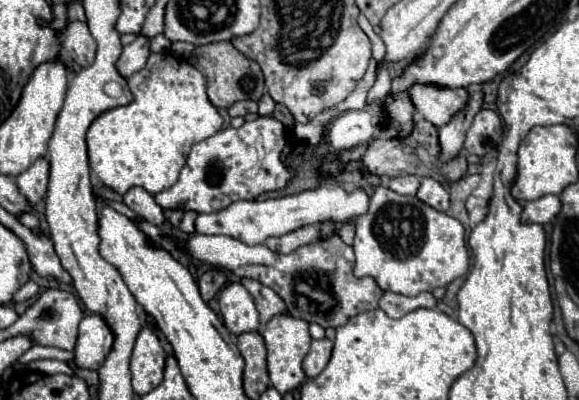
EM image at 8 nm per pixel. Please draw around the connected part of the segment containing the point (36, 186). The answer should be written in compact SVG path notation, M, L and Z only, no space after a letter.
M41 157L17 177L17 187L29 199L29 203L35 205L45 197L47 181L49 181L49 161Z

